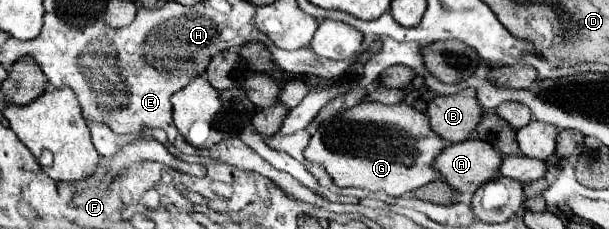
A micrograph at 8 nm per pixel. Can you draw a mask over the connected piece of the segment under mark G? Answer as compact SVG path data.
M361 102L347 112L325 120L311 136L303 154L309 162L319 162L341 188L357 186L389 196L403 196L439 178L431 162L443 148L443 140L431 132L423 112L417 112L407 104L385 106Z

